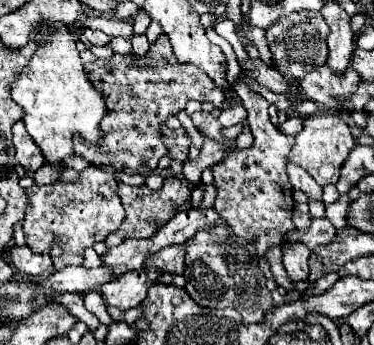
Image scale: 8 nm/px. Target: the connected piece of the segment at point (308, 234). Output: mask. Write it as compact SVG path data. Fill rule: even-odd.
M311 217L311 225L307 229L295 229L291 233L285 235L285 239L295 239L295 241L301 241L301 243L307 243L307 247L315 249L315 247L321 247L321 245L327 245L331 243L331 239L335 237L335 227L331 225L329 219L315 219Z

